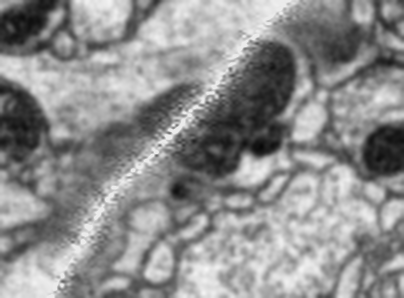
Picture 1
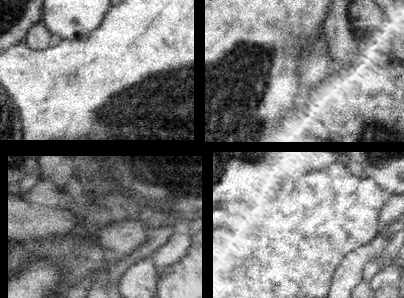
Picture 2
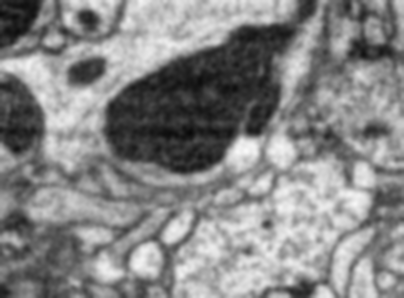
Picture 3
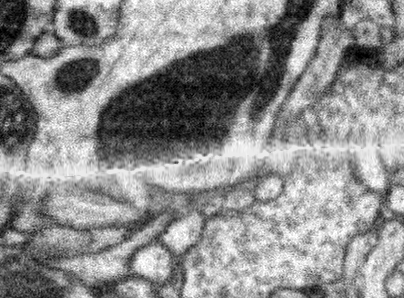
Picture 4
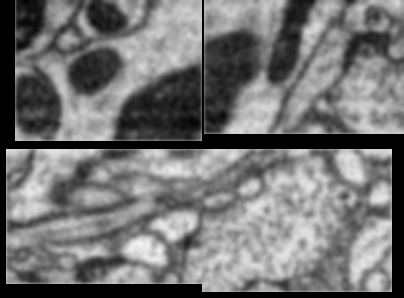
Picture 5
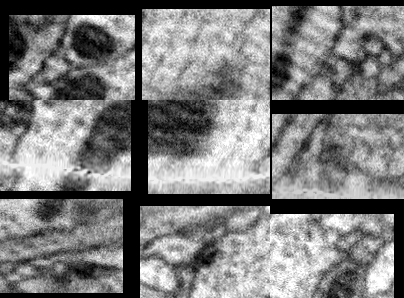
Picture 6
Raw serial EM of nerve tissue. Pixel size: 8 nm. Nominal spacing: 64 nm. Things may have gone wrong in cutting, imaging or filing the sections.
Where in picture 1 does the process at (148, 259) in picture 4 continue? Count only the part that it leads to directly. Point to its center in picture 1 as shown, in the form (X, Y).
(160, 267)

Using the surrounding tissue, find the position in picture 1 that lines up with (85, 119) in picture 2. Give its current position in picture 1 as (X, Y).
(111, 129)

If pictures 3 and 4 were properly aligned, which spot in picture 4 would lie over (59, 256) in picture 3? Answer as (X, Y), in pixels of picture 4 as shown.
(69, 257)

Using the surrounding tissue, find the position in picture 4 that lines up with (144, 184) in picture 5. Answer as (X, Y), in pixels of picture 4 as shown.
(146, 197)

